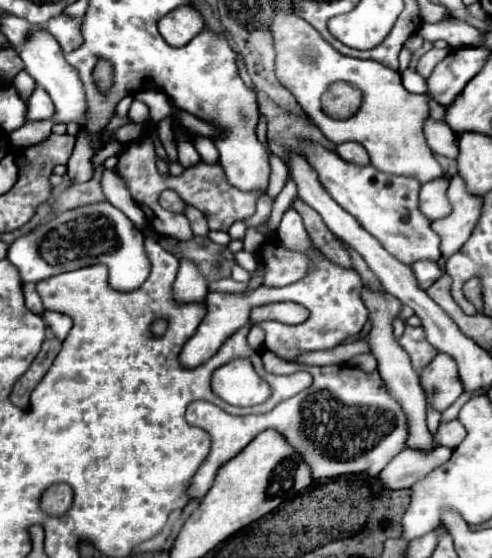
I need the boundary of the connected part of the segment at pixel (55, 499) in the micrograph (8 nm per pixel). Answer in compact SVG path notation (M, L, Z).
M54 484L40 498L40 508L48 516L62 516L70 508L70 504L72 504L72 488L68 484Z

